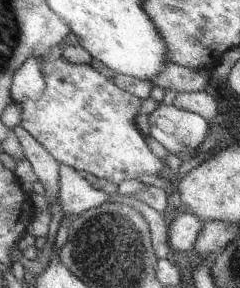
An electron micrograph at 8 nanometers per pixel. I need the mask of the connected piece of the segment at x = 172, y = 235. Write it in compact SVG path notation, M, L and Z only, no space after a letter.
M177 209L169 219L169 246L181 254L187 254L193 248L199 232L203 230L205 222L195 214Z

